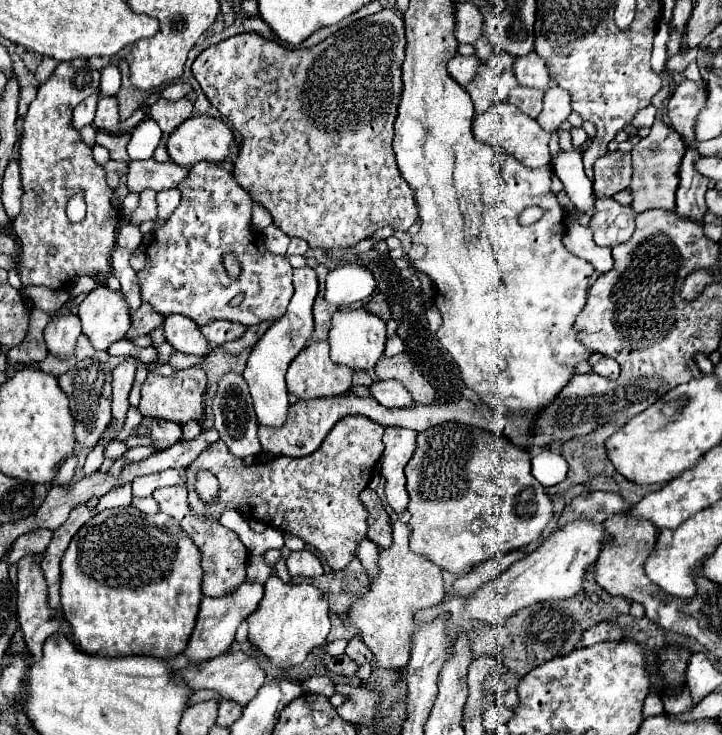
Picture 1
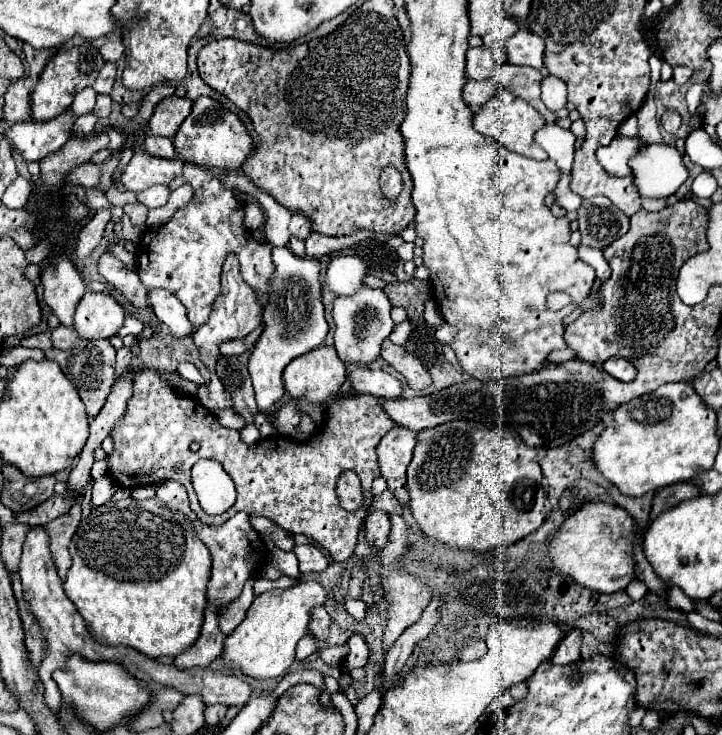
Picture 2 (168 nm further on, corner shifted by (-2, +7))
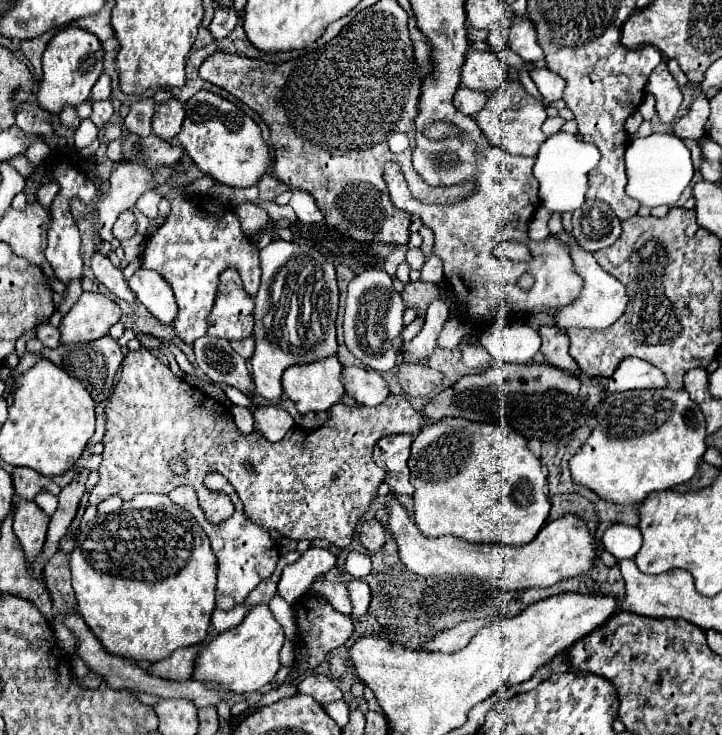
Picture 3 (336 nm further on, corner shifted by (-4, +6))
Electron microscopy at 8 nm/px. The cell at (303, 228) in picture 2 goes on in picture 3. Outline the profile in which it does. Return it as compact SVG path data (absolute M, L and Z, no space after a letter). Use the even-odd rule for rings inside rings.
M293 191L293 197L291 197L289 205L293 207L297 219L305 225L313 225L313 223L323 221L323 213L319 211L315 199L305 191Z

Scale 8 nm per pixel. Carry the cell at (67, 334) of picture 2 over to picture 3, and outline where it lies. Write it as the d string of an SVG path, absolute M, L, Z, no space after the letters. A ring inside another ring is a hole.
M47 323L37 329L37 337L41 339L41 343L45 347L51 347L51 349L55 349L55 347L61 345L61 341L59 341L59 329L53 327L53 325L47 325Z

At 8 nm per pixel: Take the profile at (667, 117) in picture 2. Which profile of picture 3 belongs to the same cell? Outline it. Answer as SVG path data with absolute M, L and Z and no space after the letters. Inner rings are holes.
M661 61L653 73L649 75L649 83L647 83L647 91L655 95L657 99L657 115L659 115L659 121L669 125L675 121L675 115L681 107L681 101L683 101L683 95L679 91L679 85L677 81L671 77L669 69L667 69L667 63Z

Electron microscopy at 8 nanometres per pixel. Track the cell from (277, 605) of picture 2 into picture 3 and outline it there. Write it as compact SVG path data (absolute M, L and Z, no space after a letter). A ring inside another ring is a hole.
M255 605L235 629L229 629L205 641L197 657L193 677L199 681L221 683L235 693L259 691L265 685L269 685L275 679L277 671L281 669L279 653L283 643L285 643L285 631L273 617L269 605Z

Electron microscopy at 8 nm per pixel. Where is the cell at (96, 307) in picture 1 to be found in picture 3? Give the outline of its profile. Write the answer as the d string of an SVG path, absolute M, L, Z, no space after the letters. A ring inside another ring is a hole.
M81 293L79 301L71 307L59 325L61 343L101 339L119 319L121 309L115 301L101 293Z

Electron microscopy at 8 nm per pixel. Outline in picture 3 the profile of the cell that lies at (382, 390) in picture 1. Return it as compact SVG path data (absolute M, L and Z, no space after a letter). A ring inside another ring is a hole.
M367 367L343 369L343 385L347 395L355 397L359 405L377 407L389 397L387 381L377 371Z

